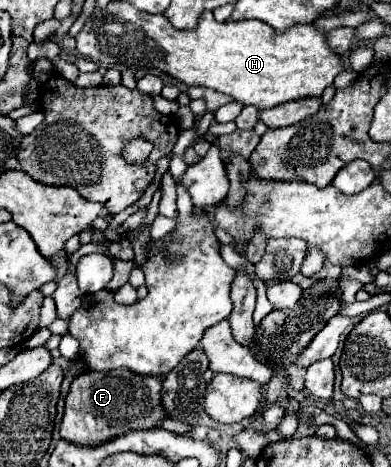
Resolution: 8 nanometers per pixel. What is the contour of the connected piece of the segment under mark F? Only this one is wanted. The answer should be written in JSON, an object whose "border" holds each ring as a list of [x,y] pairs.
{"border":[[[85,371],[73,379],[71,389],[67,393],[65,415],[61,421],[61,437],[71,443],[91,445],[121,435],[123,431],[157,427],[159,421],[165,417],[163,407],[159,403],[159,391],[161,379],[135,375],[133,371]]]}

